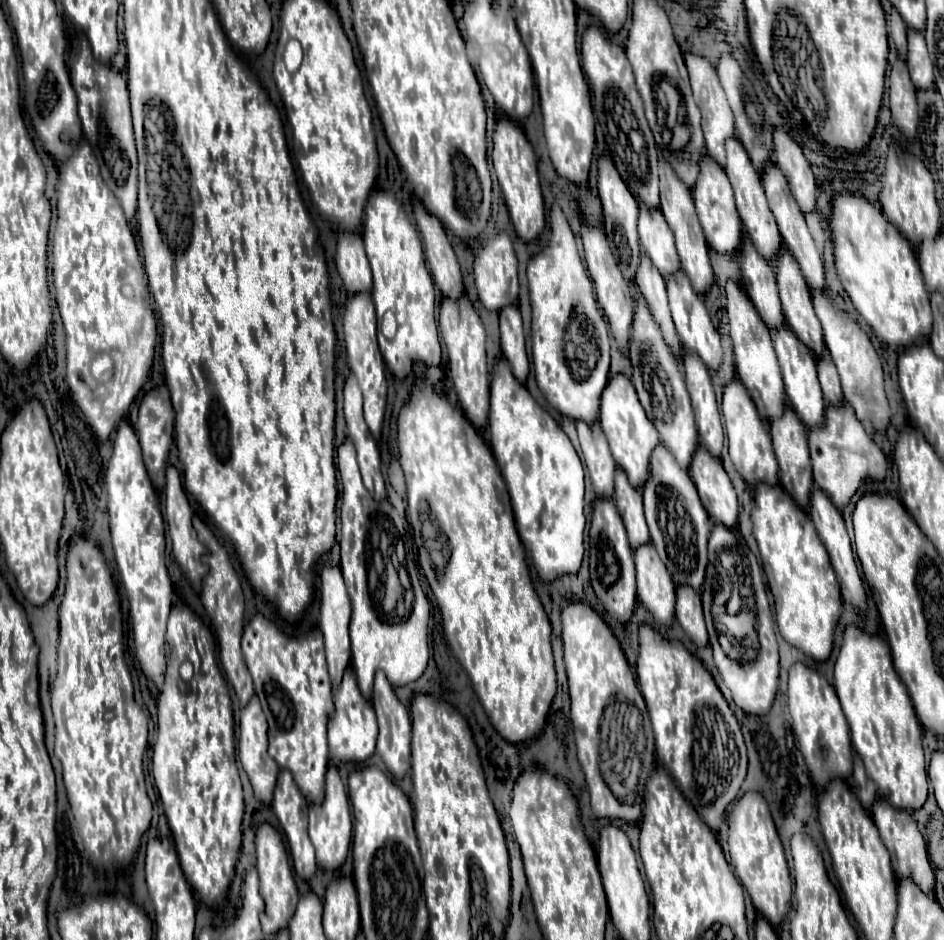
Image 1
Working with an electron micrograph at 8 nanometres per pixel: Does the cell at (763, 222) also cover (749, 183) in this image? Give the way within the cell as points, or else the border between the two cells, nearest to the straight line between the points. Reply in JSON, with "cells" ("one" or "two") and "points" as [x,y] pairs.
{"cells":"one","points":[[753,215]]}

